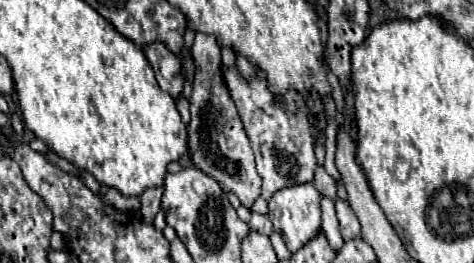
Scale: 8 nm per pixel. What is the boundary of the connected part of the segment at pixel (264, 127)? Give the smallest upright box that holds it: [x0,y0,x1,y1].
[223,66,317,200]

